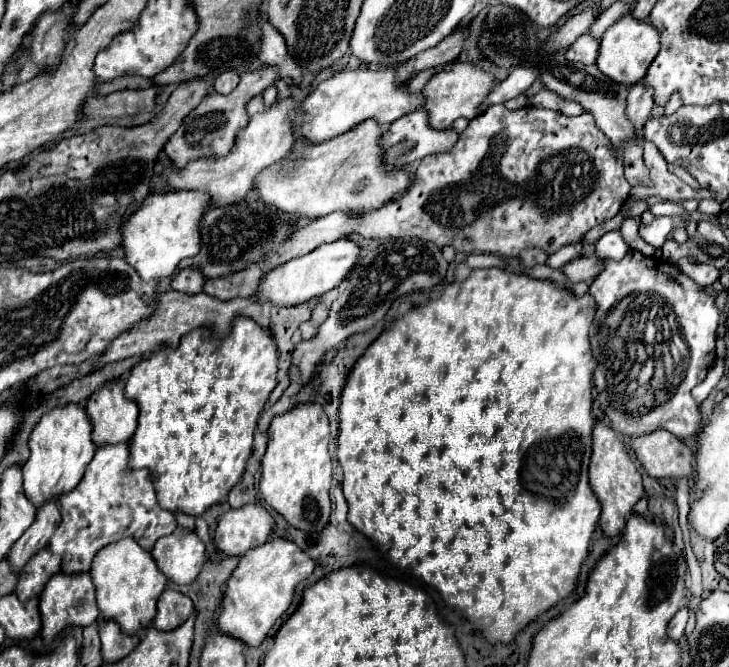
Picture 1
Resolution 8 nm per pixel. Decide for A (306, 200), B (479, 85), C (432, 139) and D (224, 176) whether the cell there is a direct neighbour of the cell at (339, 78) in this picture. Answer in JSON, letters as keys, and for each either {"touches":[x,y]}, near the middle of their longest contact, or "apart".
{"A":{"touches":[342,133]},"B":{"touches":[424,98]},"C":{"touches":[403,116]},"D":{"touches":[292,128]}}

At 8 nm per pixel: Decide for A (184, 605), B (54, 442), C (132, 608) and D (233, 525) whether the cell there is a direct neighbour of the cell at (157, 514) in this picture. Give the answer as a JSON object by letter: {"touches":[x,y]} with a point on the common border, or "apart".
{"A":"apart","B":{"touches":[81,478]},"C":{"touches":[116,542]},"D":"apart"}

